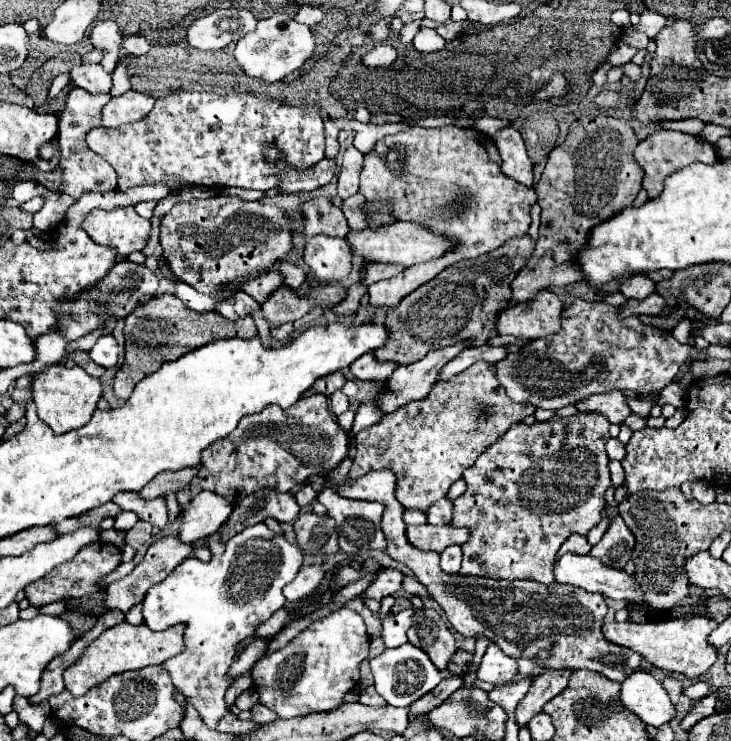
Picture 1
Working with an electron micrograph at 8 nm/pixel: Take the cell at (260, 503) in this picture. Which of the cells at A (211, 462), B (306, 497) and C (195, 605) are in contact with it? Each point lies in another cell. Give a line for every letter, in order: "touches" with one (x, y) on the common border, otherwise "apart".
A: touches (262, 488)
B: touches (297, 502)
C: touches (244, 529)

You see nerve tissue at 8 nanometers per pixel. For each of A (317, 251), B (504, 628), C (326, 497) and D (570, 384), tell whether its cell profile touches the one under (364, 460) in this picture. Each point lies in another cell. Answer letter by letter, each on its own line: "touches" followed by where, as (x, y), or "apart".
A: apart
B: touches (391, 472)
C: apart
D: touches (507, 393)

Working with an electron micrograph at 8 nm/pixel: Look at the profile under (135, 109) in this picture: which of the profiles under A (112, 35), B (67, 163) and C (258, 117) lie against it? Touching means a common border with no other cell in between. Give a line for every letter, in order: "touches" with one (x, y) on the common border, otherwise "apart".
A: apart
B: touches (102, 108)
C: touches (130, 122)

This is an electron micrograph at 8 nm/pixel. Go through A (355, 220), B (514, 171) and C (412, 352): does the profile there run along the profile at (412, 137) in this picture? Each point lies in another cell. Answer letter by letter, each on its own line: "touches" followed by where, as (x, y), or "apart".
A: touches (362, 195)
B: touches (501, 169)
C: touches (453, 263)

